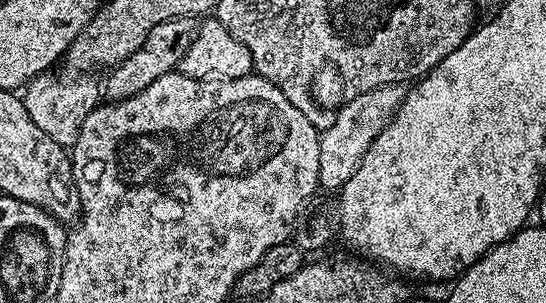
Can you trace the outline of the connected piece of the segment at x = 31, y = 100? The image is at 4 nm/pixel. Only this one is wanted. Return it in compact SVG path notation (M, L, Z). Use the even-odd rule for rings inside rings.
M51 71L42 72L29 80L23 89L22 99L30 118L34 118L34 126L39 126L48 137L54 138L54 142L71 149L82 130L82 122L86 122L88 115L101 103L102 88L88 74L52 75Z

